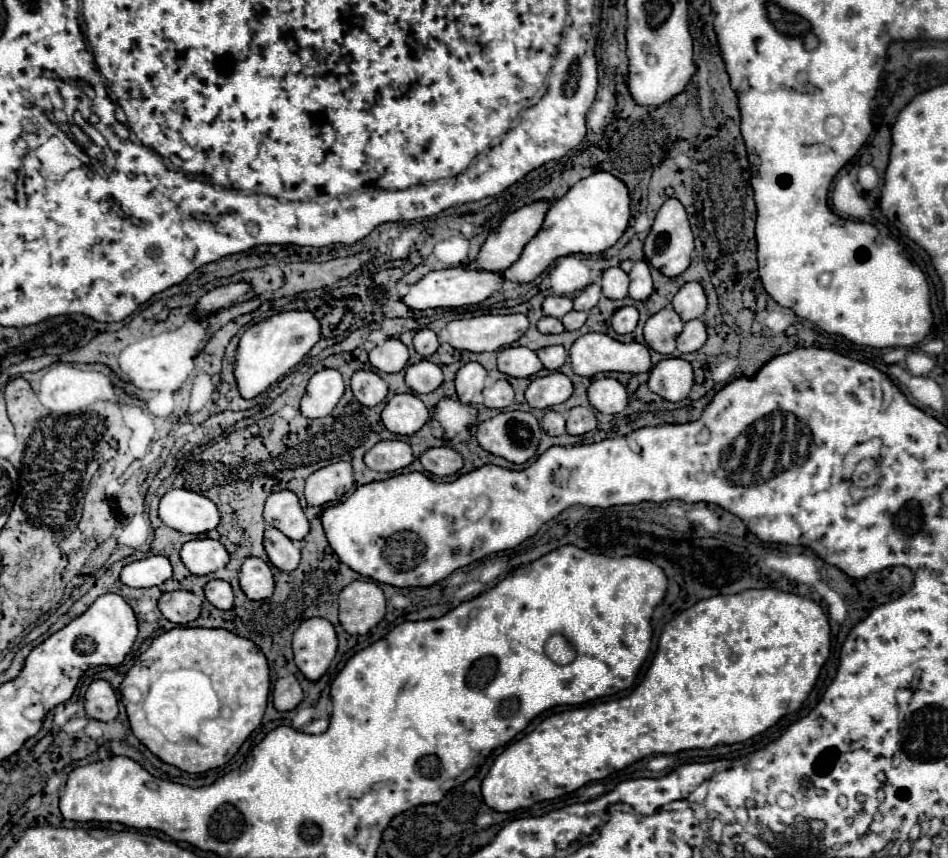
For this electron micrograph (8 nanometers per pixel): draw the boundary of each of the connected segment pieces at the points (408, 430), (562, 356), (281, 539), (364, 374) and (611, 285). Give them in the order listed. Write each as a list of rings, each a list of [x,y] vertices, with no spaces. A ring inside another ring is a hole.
[[[412,393],[394,395],[382,411],[382,423],[394,435],[414,435],[428,417],[426,405]]]
[[[554,345],[554,347],[544,347],[544,349],[540,349],[540,351],[538,351],[538,357],[540,357],[540,361],[542,361],[542,365],[544,365],[546,369],[558,371],[558,369],[566,363],[568,351],[566,351],[564,347],[560,347],[560,345]]]
[[[274,527],[264,531],[264,549],[270,563],[280,571],[292,571],[300,563],[300,549]]]
[[[356,371],[352,375],[352,393],[362,405],[374,407],[386,399],[388,385],[374,371]]]
[[[610,267],[608,271],[604,271],[604,277],[600,281],[602,293],[608,299],[624,299],[628,295],[628,285],[630,279],[620,267]]]

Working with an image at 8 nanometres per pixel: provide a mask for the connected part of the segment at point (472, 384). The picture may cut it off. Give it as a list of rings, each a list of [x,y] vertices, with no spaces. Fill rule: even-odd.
[[[468,363],[456,373],[456,393],[462,403],[470,403],[484,389],[486,369],[480,363]]]

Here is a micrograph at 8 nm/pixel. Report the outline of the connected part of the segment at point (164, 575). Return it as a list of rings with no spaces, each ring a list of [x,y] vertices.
[[[160,555],[132,561],[120,573],[120,581],[128,587],[154,587],[162,585],[170,577],[172,577],[172,565],[166,557]]]

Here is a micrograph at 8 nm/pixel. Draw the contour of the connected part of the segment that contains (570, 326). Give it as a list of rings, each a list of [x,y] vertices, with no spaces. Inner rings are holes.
[[[570,311],[570,313],[566,313],[562,317],[562,323],[564,323],[564,329],[566,331],[580,329],[584,325],[584,321],[586,321],[586,313],[584,311]]]

